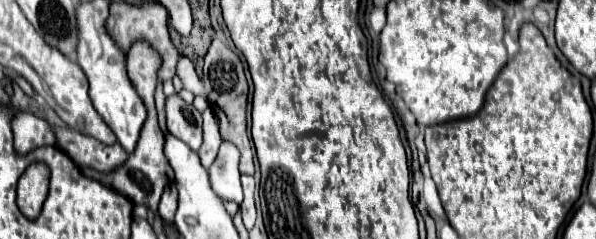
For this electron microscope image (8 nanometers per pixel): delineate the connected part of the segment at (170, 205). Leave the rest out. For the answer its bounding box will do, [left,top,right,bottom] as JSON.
[159,183,177,221]

